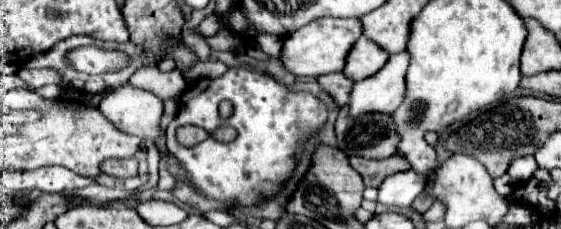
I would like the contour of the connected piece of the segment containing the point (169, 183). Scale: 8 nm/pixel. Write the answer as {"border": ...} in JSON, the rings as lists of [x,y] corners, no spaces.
{"border":[[[160,167],[160,181],[158,181],[158,189],[162,189],[162,191],[174,191],[174,187],[176,187],[174,177],[166,171],[166,167]]]}

